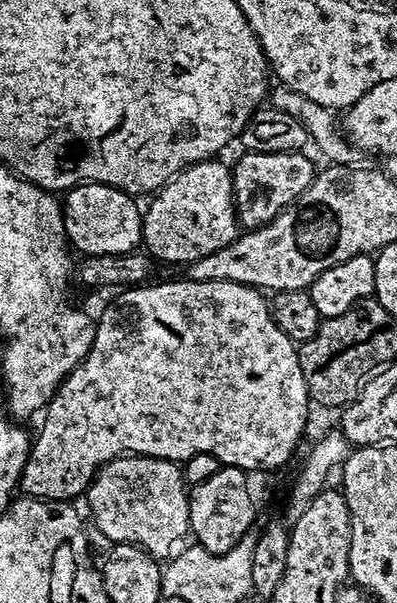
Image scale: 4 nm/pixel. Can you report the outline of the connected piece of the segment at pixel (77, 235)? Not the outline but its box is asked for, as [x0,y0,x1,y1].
[62,183,143,255]

